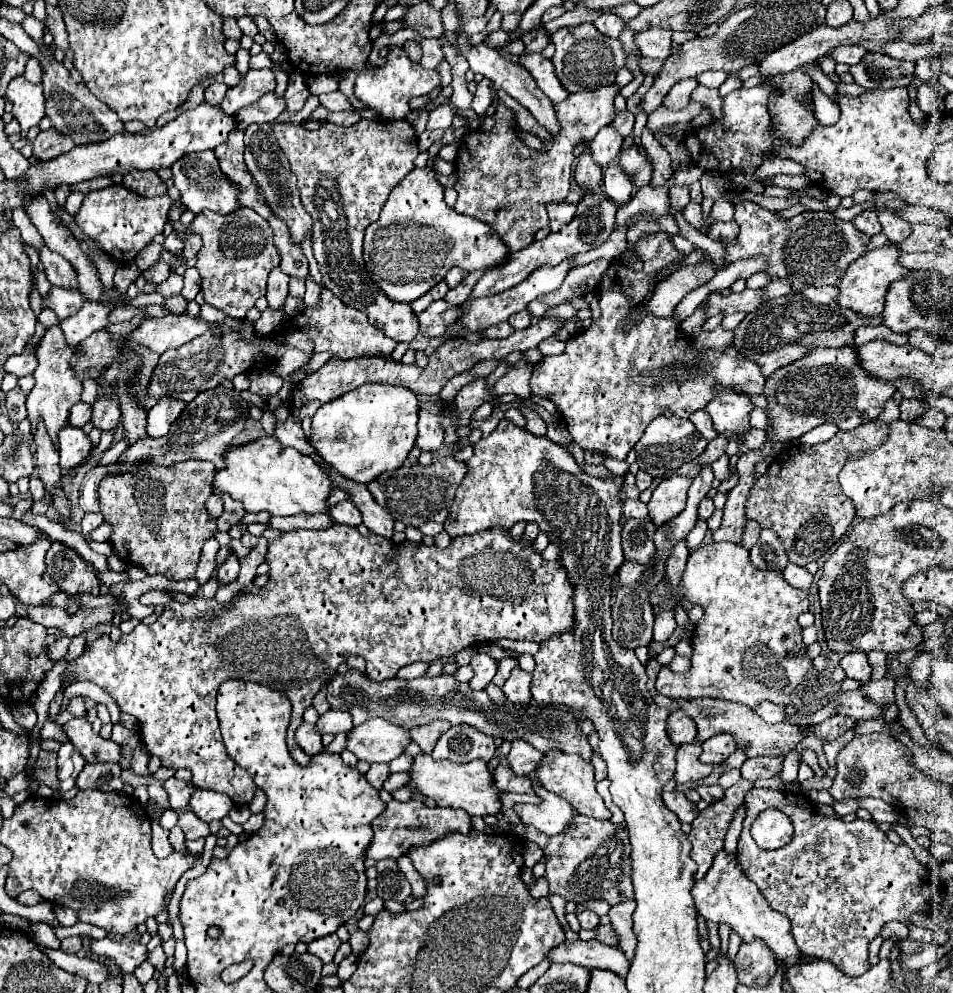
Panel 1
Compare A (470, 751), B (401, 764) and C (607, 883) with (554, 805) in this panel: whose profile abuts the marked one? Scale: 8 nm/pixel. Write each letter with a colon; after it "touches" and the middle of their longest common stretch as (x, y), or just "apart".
A: apart
B: apart
C: touches (551, 835)

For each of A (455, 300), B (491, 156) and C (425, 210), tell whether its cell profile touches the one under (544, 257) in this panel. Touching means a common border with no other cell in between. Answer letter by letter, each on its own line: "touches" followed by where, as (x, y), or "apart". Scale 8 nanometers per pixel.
A: touches (474, 285)
B: touches (522, 249)
C: touches (499, 265)

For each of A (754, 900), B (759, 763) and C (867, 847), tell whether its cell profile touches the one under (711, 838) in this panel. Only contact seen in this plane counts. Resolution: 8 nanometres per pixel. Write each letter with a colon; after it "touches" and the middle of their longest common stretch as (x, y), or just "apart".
A: touches (710, 865)
B: touches (748, 780)
C: touches (746, 792)

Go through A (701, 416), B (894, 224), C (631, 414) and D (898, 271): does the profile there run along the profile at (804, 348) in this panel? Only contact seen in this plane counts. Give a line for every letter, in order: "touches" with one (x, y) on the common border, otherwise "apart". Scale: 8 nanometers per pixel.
A: apart
B: apart
C: touches (749, 359)
D: touches (857, 311)

